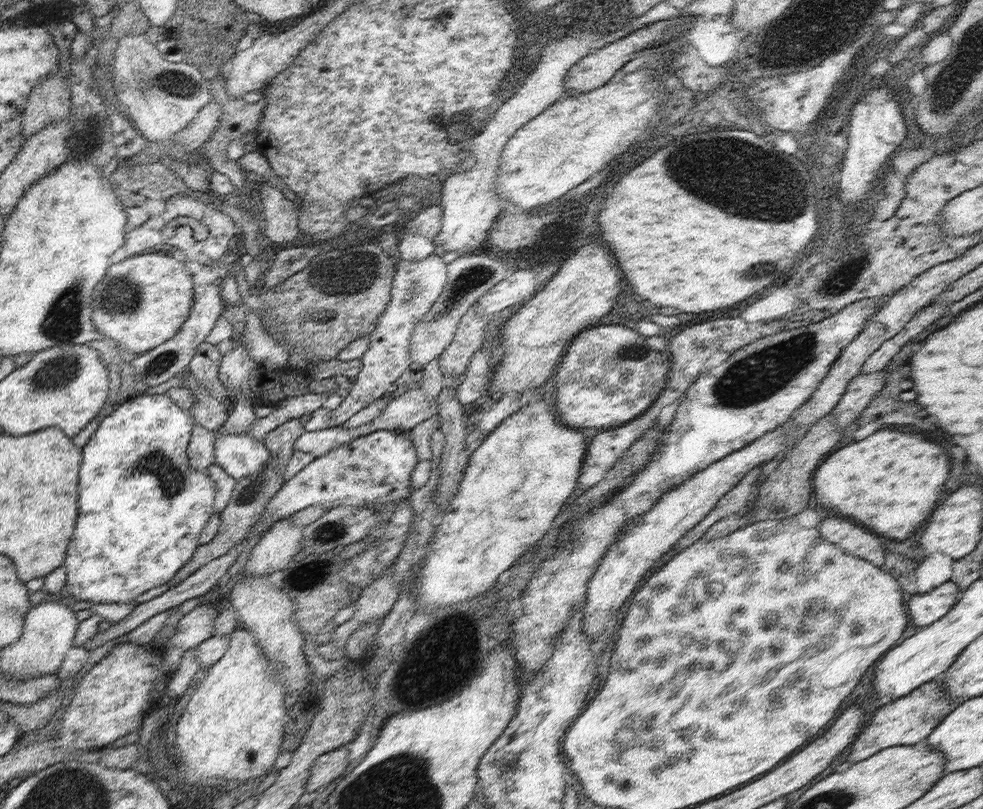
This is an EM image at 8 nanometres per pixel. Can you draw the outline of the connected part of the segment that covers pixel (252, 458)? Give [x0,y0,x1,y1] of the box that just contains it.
[215,430,270,481]

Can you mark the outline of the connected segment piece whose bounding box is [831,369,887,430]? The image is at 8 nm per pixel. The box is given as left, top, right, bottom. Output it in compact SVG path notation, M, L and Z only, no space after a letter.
M883 369L870 374L858 374L848 383L846 393L833 408L831 413L837 420L838 430L843 430L855 420L858 420L861 412L870 404L870 401L878 396L884 388L887 370Z

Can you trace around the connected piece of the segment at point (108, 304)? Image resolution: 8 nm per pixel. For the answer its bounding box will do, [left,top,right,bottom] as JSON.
[91,252,193,357]

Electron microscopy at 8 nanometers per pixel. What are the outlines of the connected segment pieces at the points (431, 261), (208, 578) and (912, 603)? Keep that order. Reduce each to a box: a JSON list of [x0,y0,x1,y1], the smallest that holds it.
[[329,252,447,427],[83,542,243,651],[908,580,961,627]]

